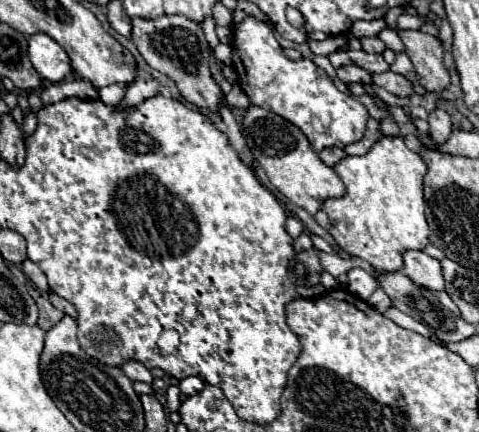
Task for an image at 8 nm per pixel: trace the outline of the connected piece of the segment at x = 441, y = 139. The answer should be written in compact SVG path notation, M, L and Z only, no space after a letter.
M434 109L428 117L428 123L430 123L430 137L436 141L436 143L446 143L450 133L452 133L452 121L450 121L450 115L442 109Z

